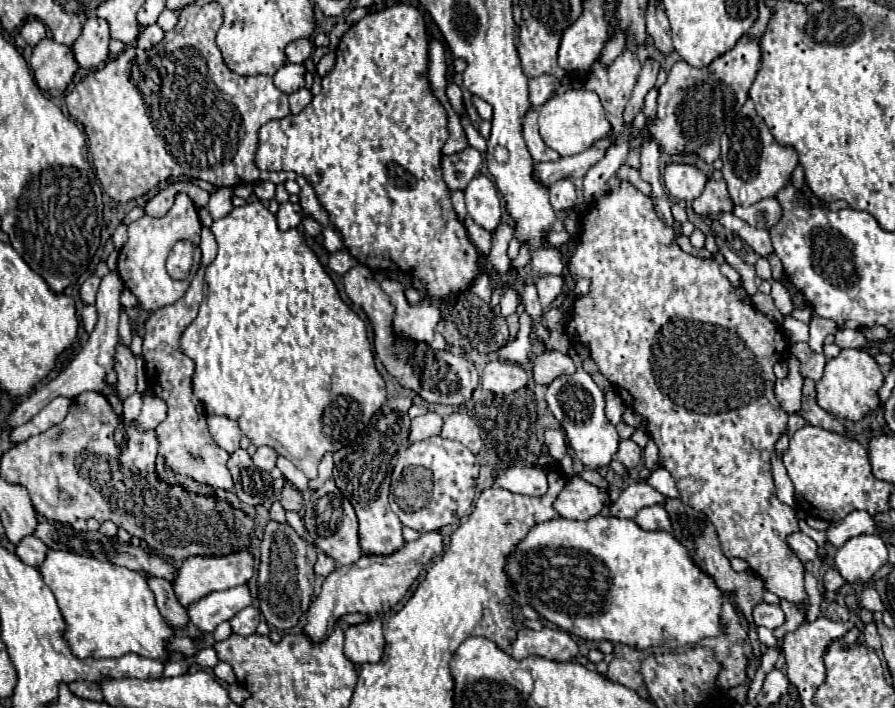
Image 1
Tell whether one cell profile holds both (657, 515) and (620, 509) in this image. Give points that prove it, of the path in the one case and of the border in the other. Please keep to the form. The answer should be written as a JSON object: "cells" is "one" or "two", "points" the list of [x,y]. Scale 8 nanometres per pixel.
{"cells":"two","points":[[634,519],[637,515],[637,512],[641,510],[641,508],[646,508],[647,506],[654,506],[655,504],[663,505]]}

